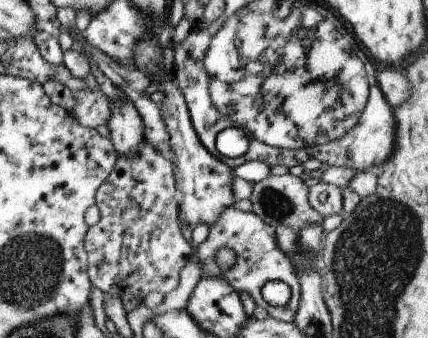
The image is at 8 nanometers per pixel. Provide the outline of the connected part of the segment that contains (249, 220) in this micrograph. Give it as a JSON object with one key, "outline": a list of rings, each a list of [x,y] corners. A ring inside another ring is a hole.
{"outline":[[[226,207],[220,216],[208,226],[208,237],[194,249],[198,263],[200,264],[201,278],[217,278],[228,283],[228,286],[236,293],[247,293],[258,308],[264,308],[267,316],[284,322],[292,321],[297,311],[299,301],[299,280],[291,261],[279,249],[275,239],[275,229],[263,223],[252,211],[243,213],[234,207]],[[221,246],[232,249],[235,254],[235,263],[231,269],[221,273],[213,261],[214,253]],[[279,280],[288,285],[291,290],[289,303],[284,308],[272,308],[261,297],[260,289],[268,281]]]}

